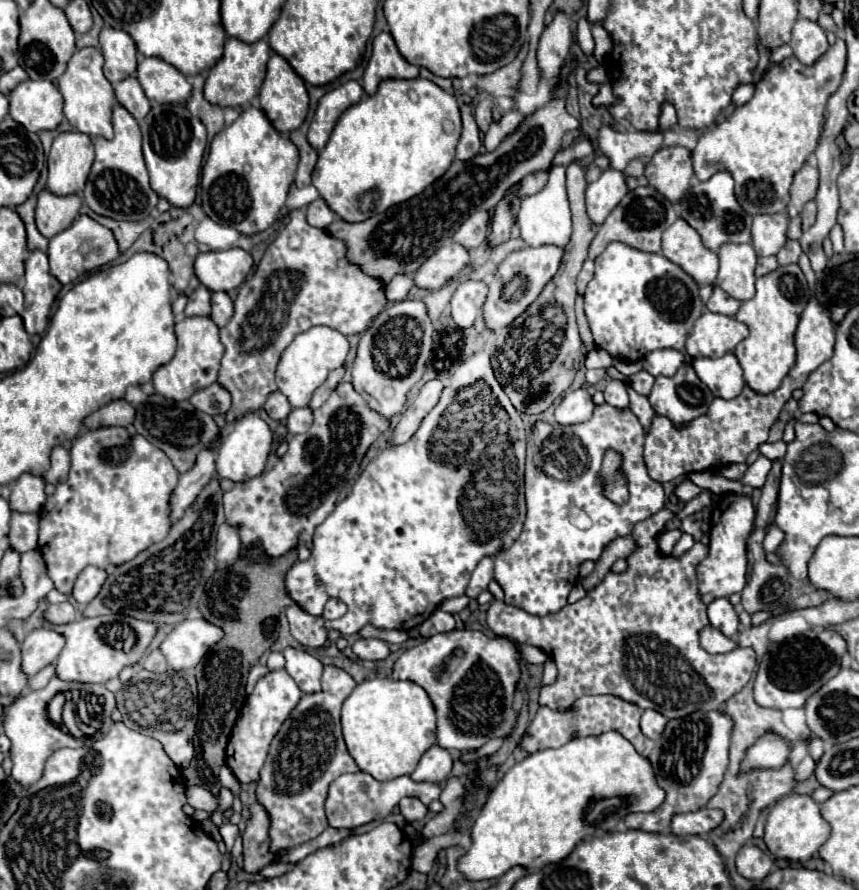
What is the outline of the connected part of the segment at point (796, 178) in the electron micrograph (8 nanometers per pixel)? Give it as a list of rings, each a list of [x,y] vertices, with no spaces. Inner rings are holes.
[[[803,165],[793,175],[793,183],[789,189],[791,201],[787,205],[787,215],[795,217],[797,213],[801,213],[803,205],[817,195],[817,187],[819,187],[819,169],[813,165]]]

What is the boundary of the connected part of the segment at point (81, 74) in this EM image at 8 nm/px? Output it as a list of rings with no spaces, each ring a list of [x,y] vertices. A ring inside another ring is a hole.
[[[83,47],[77,49],[67,65],[67,71],[59,77],[59,91],[63,93],[65,107],[63,113],[69,119],[69,123],[87,135],[101,135],[105,139],[113,137],[113,127],[111,127],[111,113],[113,113],[113,103],[115,103],[115,93],[111,83],[103,75],[103,55],[101,49],[97,47]]]

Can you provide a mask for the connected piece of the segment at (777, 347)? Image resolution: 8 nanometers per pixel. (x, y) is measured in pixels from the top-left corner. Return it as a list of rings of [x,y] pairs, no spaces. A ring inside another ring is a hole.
[[[791,263],[785,267],[777,267],[775,271],[759,277],[757,295],[741,303],[739,311],[735,313],[735,319],[743,321],[749,327],[749,337],[735,347],[735,357],[741,363],[745,383],[753,391],[759,393],[775,391],[775,387],[779,387],[787,371],[793,367],[795,363],[793,335],[809,299],[811,299],[811,291],[807,287],[805,275],[801,273],[797,263]]]

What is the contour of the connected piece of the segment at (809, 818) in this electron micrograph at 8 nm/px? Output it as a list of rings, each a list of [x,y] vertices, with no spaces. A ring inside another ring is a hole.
[[[789,793],[783,799],[779,799],[767,817],[765,823],[765,843],[767,849],[787,861],[807,861],[813,855],[817,855],[819,847],[827,841],[827,835],[831,833],[831,827],[827,827],[827,821],[821,817],[819,803],[813,801],[811,795],[801,795],[801,793]]]

